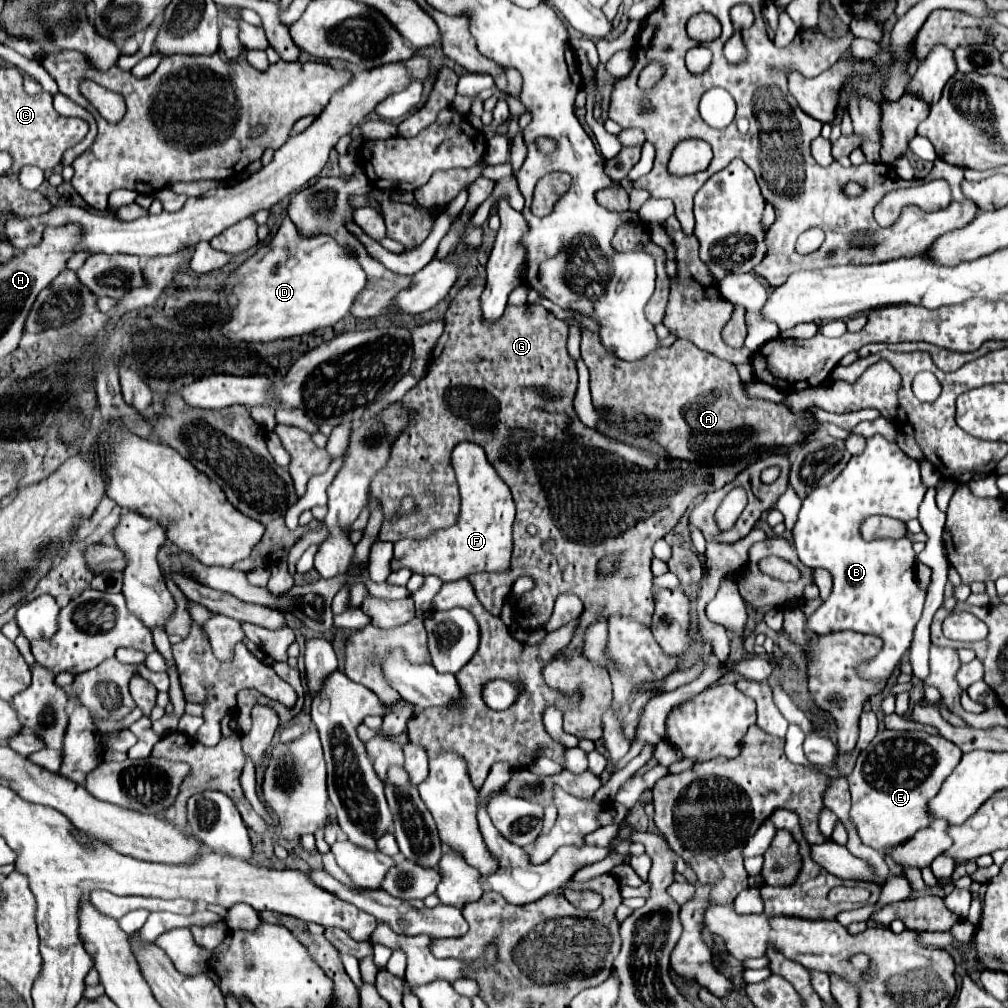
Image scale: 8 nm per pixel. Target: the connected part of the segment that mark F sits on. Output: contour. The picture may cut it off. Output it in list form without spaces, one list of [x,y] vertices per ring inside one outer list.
[[[461,442],[453,450],[453,468],[461,484],[461,522],[447,530],[439,530],[425,540],[395,542],[392,571],[409,568],[423,576],[437,576],[443,582],[467,578],[475,572],[503,572],[511,560],[511,526],[513,526],[513,498],[507,484],[501,482],[493,466],[487,462],[479,444]]]

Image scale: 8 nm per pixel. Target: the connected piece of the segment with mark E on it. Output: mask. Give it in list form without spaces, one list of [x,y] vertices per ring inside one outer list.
[[[895,730],[879,732],[871,740],[871,744],[865,750],[861,750],[853,772],[847,776],[849,792],[853,798],[849,816],[861,842],[875,850],[885,850],[889,846],[903,844],[905,840],[913,838],[917,830],[925,828],[931,822],[927,812],[927,802],[939,792],[943,780],[959,764],[961,756],[963,752],[953,742],[941,736],[929,736],[925,732],[895,732]]]

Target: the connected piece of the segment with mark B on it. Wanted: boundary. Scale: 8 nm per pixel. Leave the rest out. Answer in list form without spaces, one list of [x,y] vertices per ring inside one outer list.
[[[875,436],[875,438],[869,438],[867,440],[867,448],[859,454],[859,456],[853,456],[847,464],[847,468],[839,474],[837,480],[833,480],[831,484],[827,486],[821,486],[821,488],[815,488],[805,500],[803,500],[803,506],[801,506],[801,512],[799,512],[799,520],[793,528],[793,542],[797,546],[797,552],[799,552],[799,558],[805,566],[816,569],[816,568],[827,568],[831,572],[833,578],[833,587],[831,591],[831,596],[821,604],[821,608],[811,616],[807,618],[807,632],[809,634],[829,634],[829,632],[837,632],[837,630],[855,630],[855,632],[863,632],[863,634],[875,634],[879,638],[883,638],[883,650],[879,652],[879,656],[873,660],[873,662],[867,662],[859,672],[863,676],[869,676],[873,680],[883,680],[883,678],[889,678],[891,672],[895,670],[895,666],[901,662],[903,654],[907,652],[907,648],[911,646],[911,640],[913,640],[913,630],[915,630],[915,624],[919,622],[921,618],[921,612],[923,612],[923,602],[925,602],[925,592],[917,588],[917,582],[915,582],[915,572],[913,572],[913,564],[915,564],[915,552],[911,548],[911,542],[909,540],[877,540],[877,542],[865,542],[861,536],[859,536],[859,526],[861,522],[867,518],[867,516],[873,515],[886,515],[890,517],[897,518],[903,522],[908,522],[909,520],[916,519],[918,517],[918,508],[927,492],[927,486],[921,482],[921,474],[919,474],[919,464],[917,460],[909,458],[897,444],[893,442],[887,442],[883,436]]]

